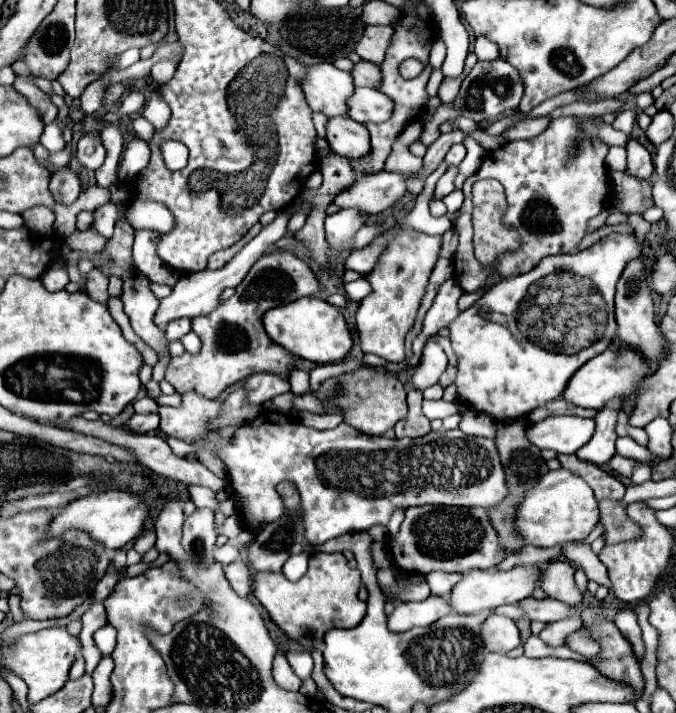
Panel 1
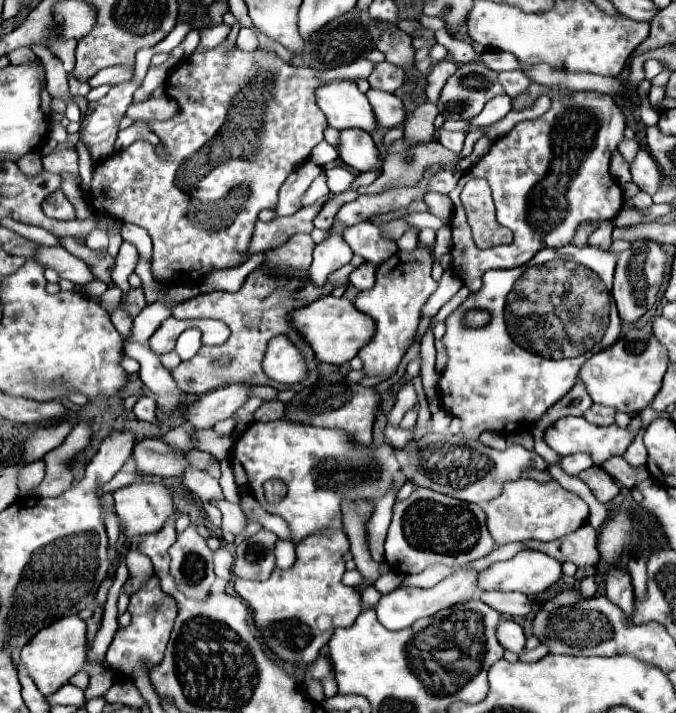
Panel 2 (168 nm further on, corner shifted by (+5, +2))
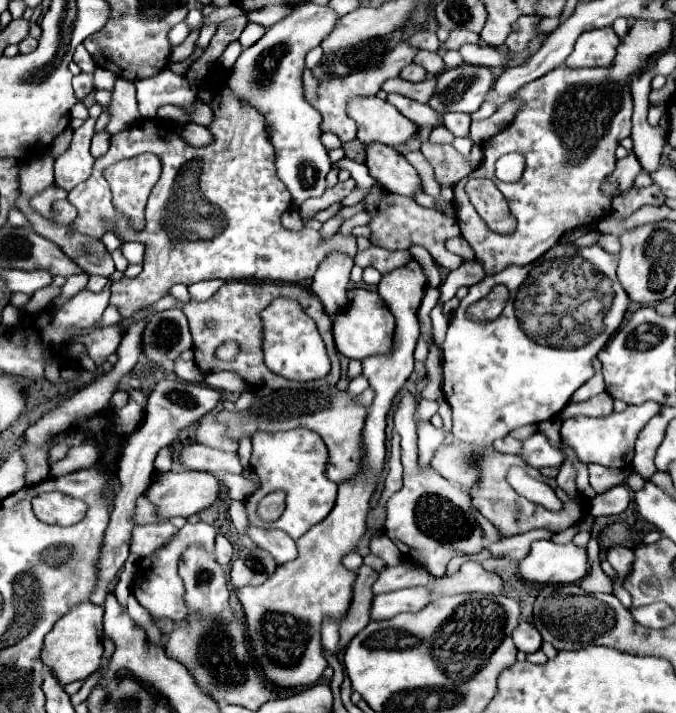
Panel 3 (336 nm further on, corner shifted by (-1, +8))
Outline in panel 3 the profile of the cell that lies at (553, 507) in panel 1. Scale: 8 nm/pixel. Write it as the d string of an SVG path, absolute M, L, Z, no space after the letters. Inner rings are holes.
M484 450L484 458L478 460L478 466L480 466L480 478L478 478L478 484L472 486L470 490L470 496L472 496L472 504L474 508L484 516L488 518L502 534L506 536L514 536L514 534L524 534L524 532L530 532L530 530L536 530L536 528L546 528L546 530L552 530L554 534L556 532L562 532L564 528L570 528L570 526L576 526L584 516L586 512L590 510L590 500L582 494L576 494L574 498L568 498L564 496L564 492L560 492L560 486L556 486L554 480L550 478L544 478L536 468L530 468L526 464L522 464L522 458L514 456L514 454L500 454L500 452L494 452L494 450ZM512 466L520 466L524 468L530 476L546 482L552 486L552 490L558 494L560 500L564 500L564 508L558 510L558 512L552 512L552 510L546 510L544 506L538 506L530 500L526 500L524 496L520 496L510 484L508 484L508 470Z

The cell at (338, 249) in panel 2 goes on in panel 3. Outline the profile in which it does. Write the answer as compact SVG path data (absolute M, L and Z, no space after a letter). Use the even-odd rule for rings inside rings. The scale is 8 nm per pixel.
M330 252L326 260L318 266L312 278L312 292L322 296L324 310L334 316L346 306L346 292L350 282L350 270L354 262L350 256L342 256L340 252Z

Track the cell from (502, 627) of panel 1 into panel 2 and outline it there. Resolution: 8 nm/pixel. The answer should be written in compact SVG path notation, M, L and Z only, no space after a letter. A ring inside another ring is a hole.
M502 620L498 626L498 642L502 642L502 646L510 652L522 654L526 646L526 636L524 636L522 626L512 620Z

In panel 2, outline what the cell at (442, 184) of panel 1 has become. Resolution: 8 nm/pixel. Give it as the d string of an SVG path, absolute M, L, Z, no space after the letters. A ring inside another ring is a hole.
M410 228L398 242L398 250L402 250L402 252L412 252L416 246L418 246L418 228Z

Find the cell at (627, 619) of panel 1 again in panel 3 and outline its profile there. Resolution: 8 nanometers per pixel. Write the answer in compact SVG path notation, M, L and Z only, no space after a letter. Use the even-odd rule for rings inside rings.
M612 546L612 548L608 550L608 562L610 562L612 568L616 570L618 580L624 580L624 578L632 572L634 550L624 548L624 546Z

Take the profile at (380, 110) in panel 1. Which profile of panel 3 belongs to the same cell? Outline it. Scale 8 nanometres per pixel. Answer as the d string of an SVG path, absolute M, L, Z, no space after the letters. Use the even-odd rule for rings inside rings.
M388 94L388 98L386 98L392 106L396 106L396 110L400 112L400 114L404 114L404 116L408 116L414 124L418 124L418 126L438 126L438 124L442 124L440 120L438 120L438 114L428 106L428 104L420 104L420 102L416 102L416 100L410 100L410 98L406 98L406 96L400 96L400 94Z

